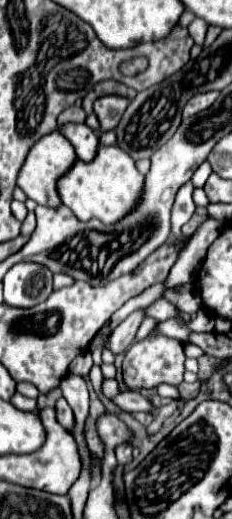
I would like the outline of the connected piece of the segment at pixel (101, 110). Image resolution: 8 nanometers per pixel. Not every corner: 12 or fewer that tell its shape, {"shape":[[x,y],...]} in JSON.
{"shape":[[101,96],[93,108],[101,132],[119,124],[129,100]]}

